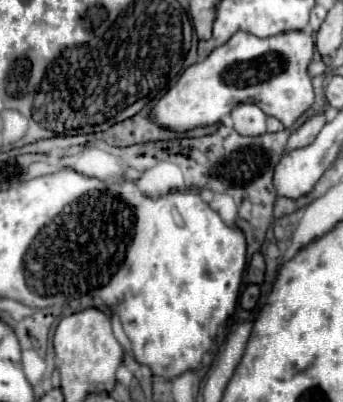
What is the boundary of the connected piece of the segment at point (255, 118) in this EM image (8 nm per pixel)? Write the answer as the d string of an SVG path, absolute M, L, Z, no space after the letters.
M241 103L231 113L233 127L239 135L263 135L265 129L265 113L255 103Z

